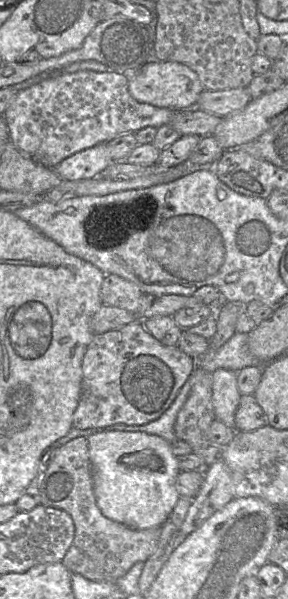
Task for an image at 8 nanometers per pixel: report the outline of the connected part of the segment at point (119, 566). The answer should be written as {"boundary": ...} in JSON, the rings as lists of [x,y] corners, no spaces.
{"boundary":[[[76,437],[54,451],[40,484],[40,505],[61,509],[73,519],[75,525],[73,543],[61,562],[71,573],[82,575],[88,580],[116,583],[134,564],[145,563],[157,548],[161,527],[133,529],[108,519],[100,511],[94,495],[93,475],[86,437]]]}

